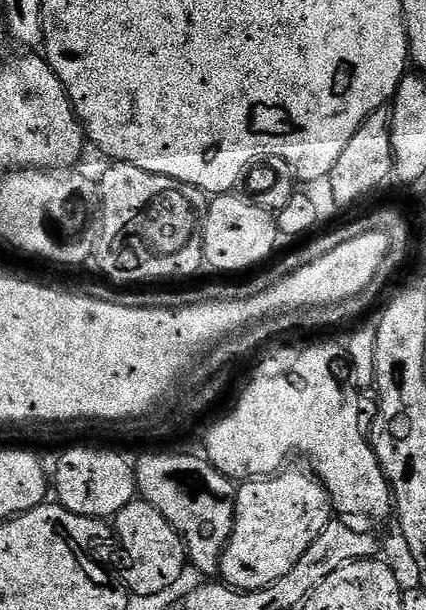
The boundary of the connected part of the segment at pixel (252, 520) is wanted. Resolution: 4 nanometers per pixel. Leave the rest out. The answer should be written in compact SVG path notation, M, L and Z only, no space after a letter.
M285 471L268 478L250 479L236 489L233 532L225 544L219 569L220 579L230 588L254 592L283 578L283 574L307 554L307 546L329 525L331 501L321 481L308 471Z

